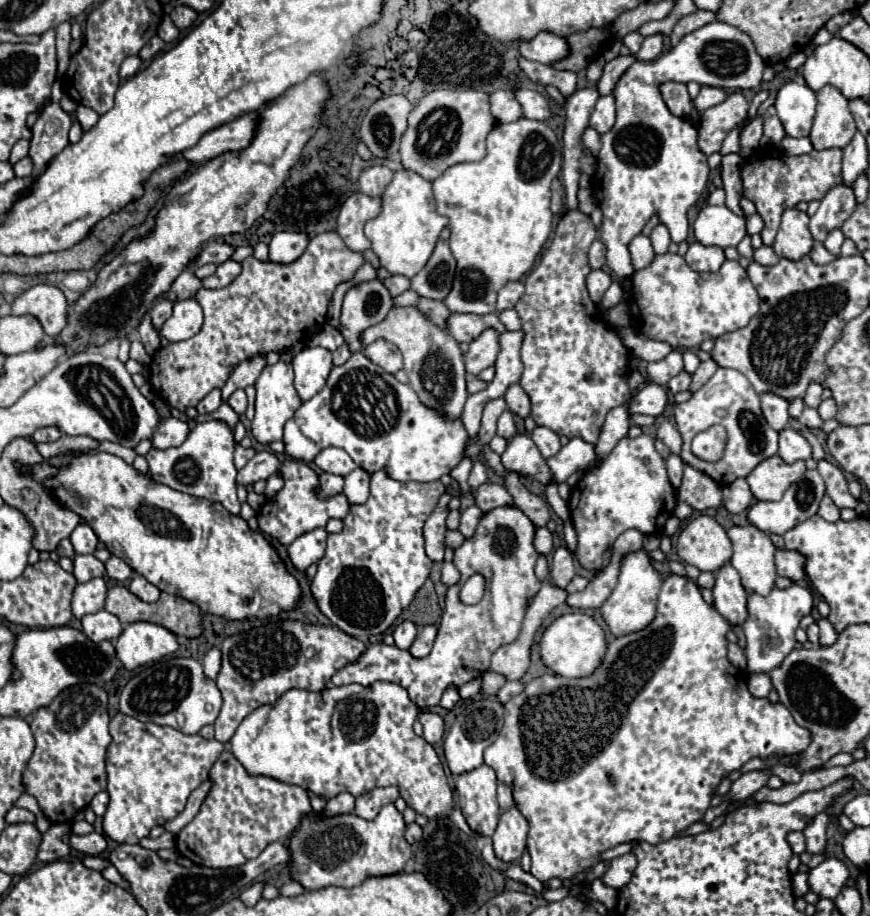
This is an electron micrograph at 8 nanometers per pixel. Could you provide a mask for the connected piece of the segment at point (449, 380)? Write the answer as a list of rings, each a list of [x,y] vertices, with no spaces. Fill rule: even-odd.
[[[416,307],[392,309],[382,323],[378,323],[376,327],[368,327],[368,331],[364,331],[364,335],[360,335],[360,339],[364,339],[364,345],[374,343],[376,339],[386,339],[386,341],[394,343],[404,357],[404,371],[408,375],[408,385],[416,391],[418,399],[426,407],[440,411],[446,419],[460,419],[462,417],[464,399],[468,399],[468,389],[466,389],[466,367],[464,367],[464,359],[462,359],[462,351],[458,347],[458,341],[452,339],[450,335],[446,335],[446,331],[442,331],[440,327],[432,325]]]

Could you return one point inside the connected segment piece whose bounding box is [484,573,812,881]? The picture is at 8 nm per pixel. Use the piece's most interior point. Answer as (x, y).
(636, 750)

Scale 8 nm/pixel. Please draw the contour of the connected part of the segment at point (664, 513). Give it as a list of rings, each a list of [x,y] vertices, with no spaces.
[[[624,437],[610,455],[596,467],[584,473],[572,489],[568,507],[578,535],[576,559],[586,569],[600,569],[602,553],[626,529],[638,529],[646,535],[662,533],[666,519],[676,505],[674,487],[668,481],[664,459],[654,449],[654,437]]]

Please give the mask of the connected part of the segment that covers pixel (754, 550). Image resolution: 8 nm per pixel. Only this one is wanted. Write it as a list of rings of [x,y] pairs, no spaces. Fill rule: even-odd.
[[[734,525],[728,529],[732,541],[732,567],[740,573],[742,585],[748,593],[768,595],[774,587],[774,543],[770,537],[754,525]]]

